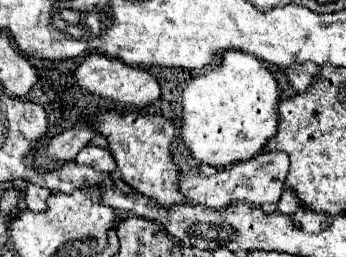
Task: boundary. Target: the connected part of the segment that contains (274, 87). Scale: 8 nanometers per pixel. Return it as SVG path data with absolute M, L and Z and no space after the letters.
M229 50L223 60L207 68L183 88L181 136L191 156L215 168L245 162L259 154L277 134L281 86L275 74L255 56Z

